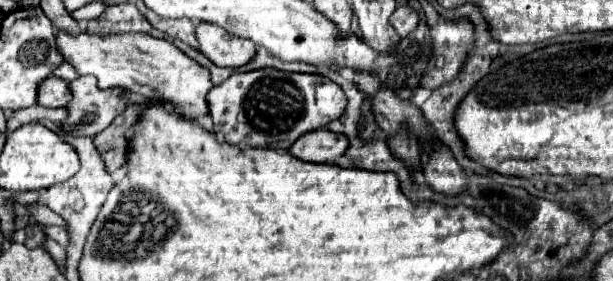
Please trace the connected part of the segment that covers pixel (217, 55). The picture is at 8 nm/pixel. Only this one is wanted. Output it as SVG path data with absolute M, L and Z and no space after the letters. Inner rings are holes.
M197 23L195 37L199 41L199 51L219 67L241 67L255 55L253 43L231 37L213 23Z

